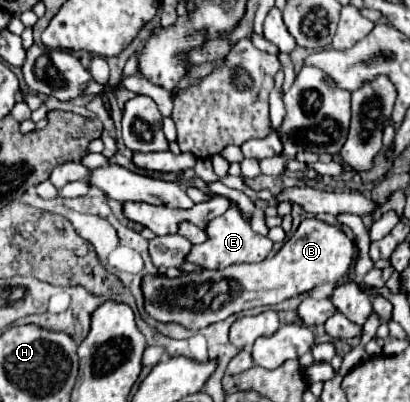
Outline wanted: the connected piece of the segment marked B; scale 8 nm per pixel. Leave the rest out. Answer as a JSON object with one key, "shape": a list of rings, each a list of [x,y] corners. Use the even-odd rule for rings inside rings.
{"shape":[[[305,219],[271,259],[263,259],[259,263],[237,263],[221,271],[205,269],[203,273],[187,273],[177,279],[163,275],[145,277],[145,311],[157,321],[175,321],[187,329],[201,329],[227,319],[233,313],[259,305],[281,303],[321,285],[337,287],[337,283],[349,275],[353,261],[355,245],[345,233],[323,221]]]}

